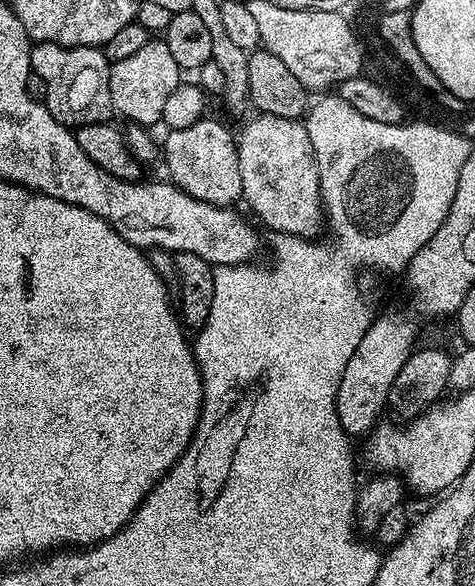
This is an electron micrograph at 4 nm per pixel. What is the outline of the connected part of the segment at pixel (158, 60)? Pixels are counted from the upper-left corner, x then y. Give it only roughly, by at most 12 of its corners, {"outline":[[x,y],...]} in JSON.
{"outline":[[163,39],[111,62],[110,99],[149,127],[182,83]]}

